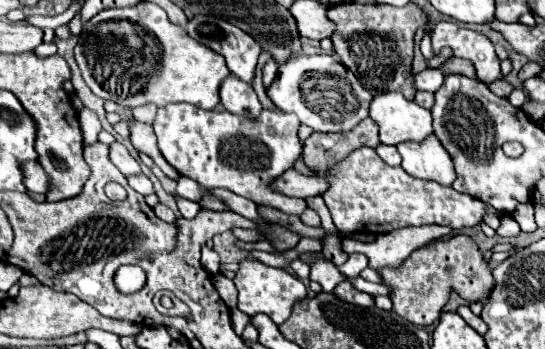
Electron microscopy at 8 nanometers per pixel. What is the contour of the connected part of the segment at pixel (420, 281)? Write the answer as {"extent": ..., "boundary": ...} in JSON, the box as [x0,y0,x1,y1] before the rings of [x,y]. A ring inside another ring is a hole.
{"extent":[378,236,494,326],"boundary":[[[468,236],[426,244],[414,250],[398,268],[380,268],[378,274],[382,276],[382,284],[390,288],[392,310],[418,326],[430,326],[438,320],[452,290],[468,302],[486,302],[494,288],[490,260],[482,256],[476,242]]]}

